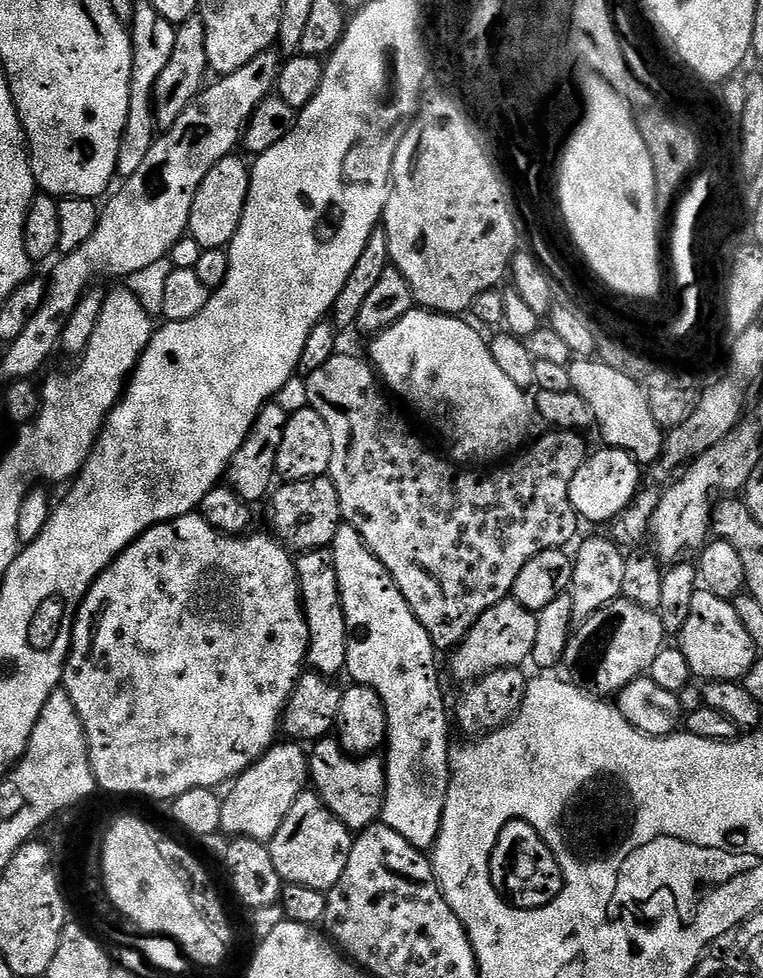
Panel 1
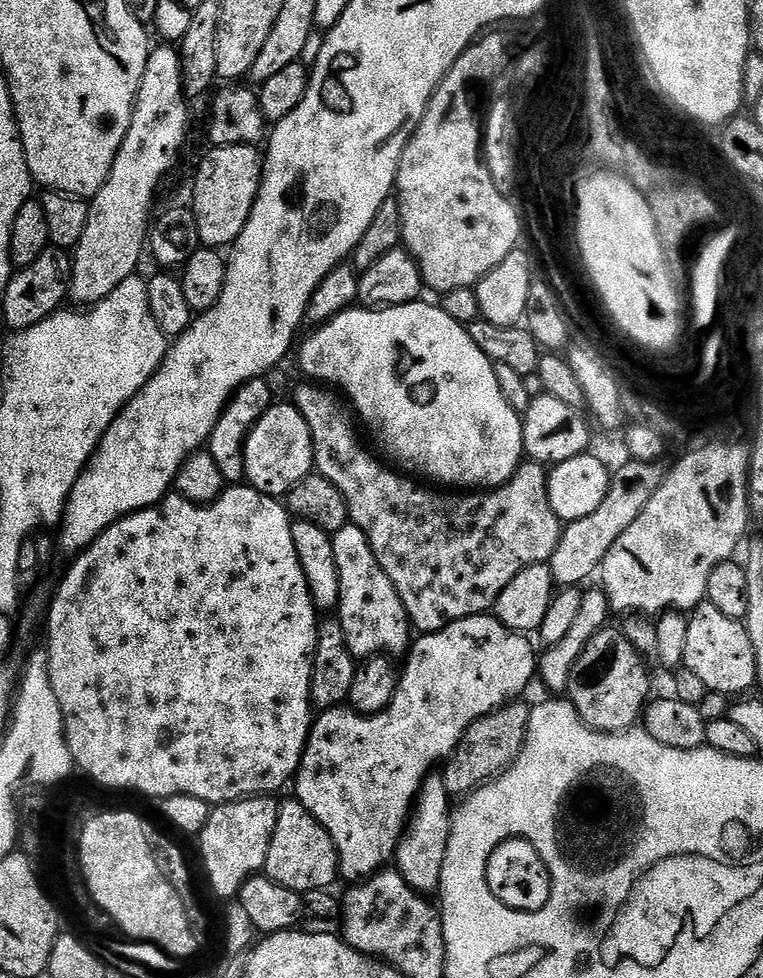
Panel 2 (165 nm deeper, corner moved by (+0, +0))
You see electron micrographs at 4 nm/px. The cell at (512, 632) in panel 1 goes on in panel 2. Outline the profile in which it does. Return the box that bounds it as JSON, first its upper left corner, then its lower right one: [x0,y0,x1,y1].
[294,614,538,882]

